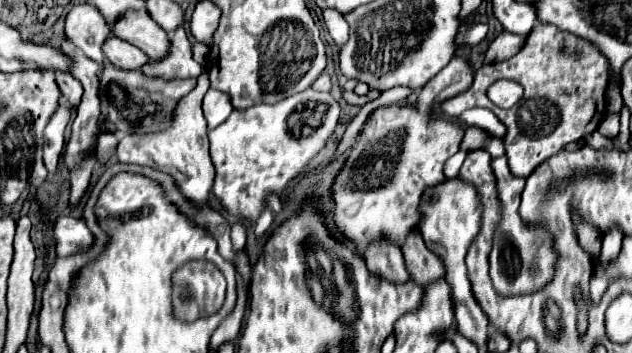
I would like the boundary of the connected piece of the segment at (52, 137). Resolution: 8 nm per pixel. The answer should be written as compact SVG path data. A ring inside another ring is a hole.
M59 105L55 115L51 115L47 127L45 127L45 147L43 147L43 161L49 173L55 173L59 155L63 151L63 133L71 119L71 107Z

